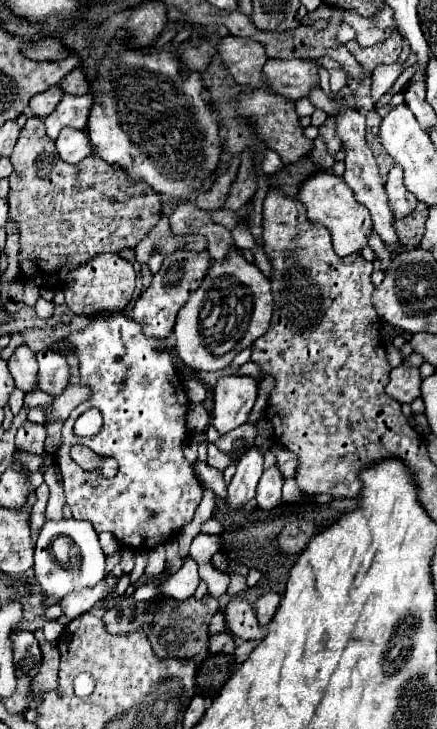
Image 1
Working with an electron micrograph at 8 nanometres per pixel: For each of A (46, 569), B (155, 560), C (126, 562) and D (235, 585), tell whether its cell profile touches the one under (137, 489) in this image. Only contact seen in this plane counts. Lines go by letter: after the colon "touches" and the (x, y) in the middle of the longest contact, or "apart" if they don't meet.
A: touches (87, 522)
B: touches (154, 546)
C: touches (129, 547)
D: apart

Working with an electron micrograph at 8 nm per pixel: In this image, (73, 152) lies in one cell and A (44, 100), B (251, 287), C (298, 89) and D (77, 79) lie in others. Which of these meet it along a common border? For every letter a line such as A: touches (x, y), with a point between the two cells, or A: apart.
A: apart
B: apart
C: apart
D: apart

